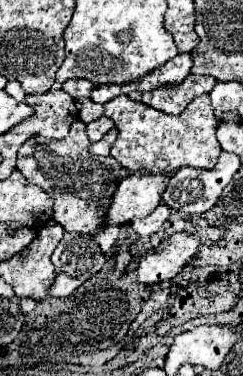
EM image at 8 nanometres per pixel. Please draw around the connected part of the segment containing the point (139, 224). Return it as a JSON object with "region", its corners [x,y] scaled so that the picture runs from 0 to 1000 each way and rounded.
{"region":[[[650,545],[609,577],[593,577],[593,582],[551,582],[543,588],[543,604],[551,604],[551,614],[568,620],[568,625],[626,625],[626,620],[642,620],[667,598],[675,598],[675,588],[700,577],[700,551],[683,551],[683,545]]]}

